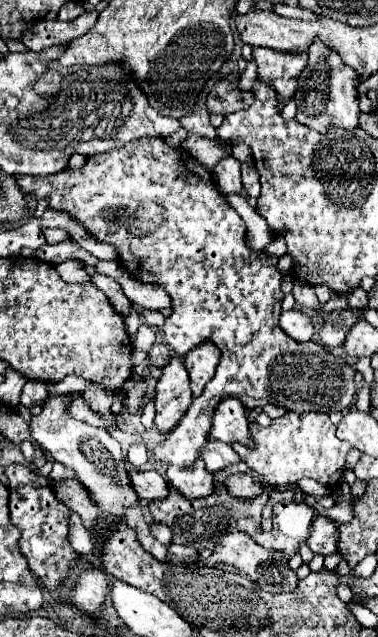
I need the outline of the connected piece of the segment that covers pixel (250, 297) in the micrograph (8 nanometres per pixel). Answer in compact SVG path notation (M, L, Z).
M160 136L156 138L140 138L136 142L130 142L122 148L114 148L110 152L104 152L104 154L98 154L98 156L92 156L86 160L86 164L78 170L72 170L72 168L66 168L58 174L50 174L50 176L16 176L18 178L18 184L22 188L24 194L32 194L36 200L40 198L50 198L50 208L54 210L64 210L72 216L76 216L80 220L80 224L90 232L94 234L98 240L104 240L108 244L114 244L116 250L118 250L118 258L120 262L126 266L126 270L130 272L132 278L140 280L140 282L146 282L146 284L158 284L162 288L168 290L168 294L172 296L174 300L174 306L172 306L172 316L166 318L166 324L164 324L164 336L166 336L166 342L174 348L176 354L184 356L186 352L190 352L192 348L200 346L202 342L212 342L218 346L220 350L220 364L216 368L216 376L206 384L204 392L192 400L188 412L184 414L184 418L180 420L180 424L170 432L170 436L158 444L154 448L154 456L162 462L162 464L176 464L176 466L192 466L194 460L198 460L198 452L202 452L202 444L206 444L206 440L210 438L210 428L212 428L212 414L214 414L214 408L218 406L218 402L226 400L226 398L238 398L248 410L256 408L256 406L266 406L266 404L276 404L276 406L282 406L284 410L288 412L296 412L296 414L304 414L304 412L322 412L322 414L330 414L330 412L344 412L352 406L352 400L358 392L356 388L356 382L354 382L354 374L356 370L340 356L334 356L332 352L328 352L326 348L322 348L322 344L314 342L314 340L308 340L308 342L296 342L296 340L290 340L290 336L286 336L286 332L282 332L280 324L278 324L278 318L280 318L280 304L284 300L284 292L282 292L282 280L284 276L278 272L276 264L278 264L278 256L272 256L272 254L264 254L264 252L256 252L256 250L250 250L246 246L246 226L244 226L244 220L236 214L236 210L224 200L224 196L218 192L210 172L198 164L194 158L182 154L180 150L176 148L170 148Z

